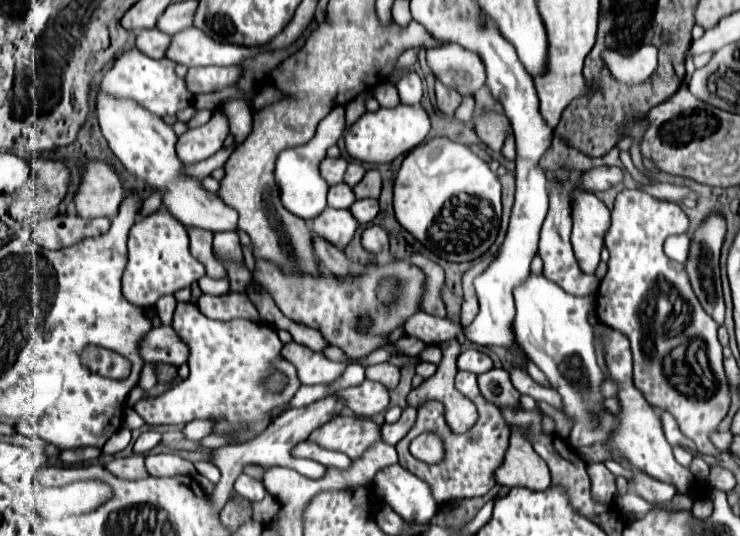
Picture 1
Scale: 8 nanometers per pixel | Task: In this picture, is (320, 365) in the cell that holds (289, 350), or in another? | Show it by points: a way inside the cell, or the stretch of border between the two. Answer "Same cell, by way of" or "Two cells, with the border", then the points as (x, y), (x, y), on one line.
Same cell, by way of (298, 357)

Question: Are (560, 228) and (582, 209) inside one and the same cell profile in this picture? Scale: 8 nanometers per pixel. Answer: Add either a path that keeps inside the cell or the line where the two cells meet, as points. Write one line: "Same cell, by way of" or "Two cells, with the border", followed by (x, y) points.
Two cells, with the border (570, 193), (572, 197), (572, 233), (570, 236), (572, 248), (581, 271), (587, 275), (595, 274)

